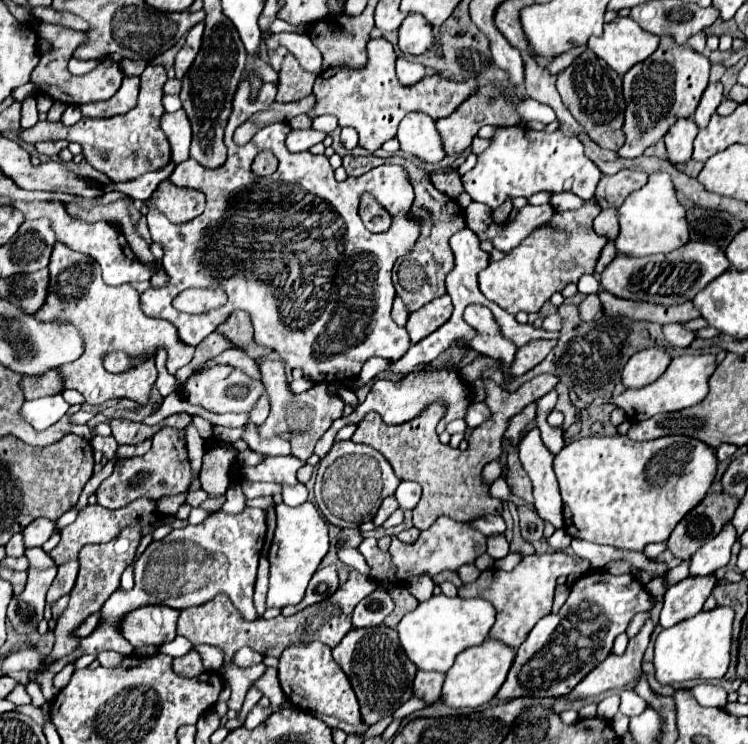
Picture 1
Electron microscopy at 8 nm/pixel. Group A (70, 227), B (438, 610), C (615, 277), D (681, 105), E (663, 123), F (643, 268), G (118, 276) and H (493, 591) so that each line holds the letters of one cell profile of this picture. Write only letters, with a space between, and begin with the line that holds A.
A G
B
C F
D E
H

